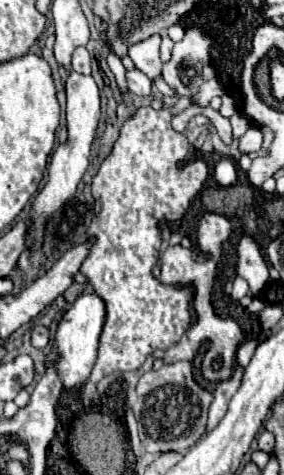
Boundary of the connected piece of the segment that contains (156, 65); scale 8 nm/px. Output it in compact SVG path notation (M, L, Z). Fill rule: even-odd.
M153 34L133 46L129 46L127 54L133 60L133 64L147 74L151 80L155 80L157 76L161 76L161 58L159 58L159 44L161 44L161 36Z

